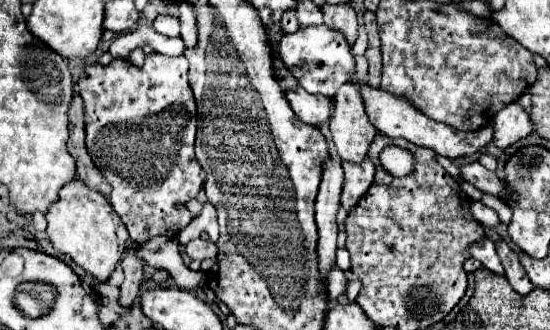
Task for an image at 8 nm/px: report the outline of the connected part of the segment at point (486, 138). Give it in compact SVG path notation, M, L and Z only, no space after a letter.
M356 56L356 80L362 84L364 90L362 98L366 104L366 114L370 118L370 122L376 126L378 132L390 136L390 138L406 138L408 142L416 144L416 146L424 146L434 150L436 154L448 156L448 158L458 158L458 156L468 156L478 152L484 144L488 144L492 140L492 126L486 128L478 128L474 132L462 132L456 128L450 128L442 122L434 122L430 118L426 118L424 112L420 112L414 104L410 104L406 98L390 94L390 92L376 92L374 88L366 86L368 80L368 62L364 56Z

